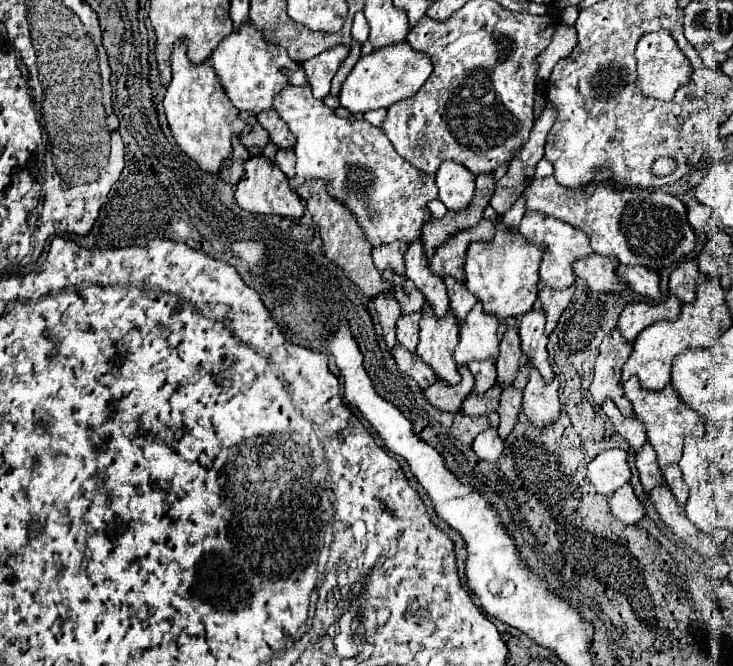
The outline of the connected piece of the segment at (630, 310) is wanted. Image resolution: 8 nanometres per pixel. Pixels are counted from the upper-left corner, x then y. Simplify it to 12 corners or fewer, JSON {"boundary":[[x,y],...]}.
{"boundary":[[670,294],[664,302],[630,302],[618,330],[628,342],[658,320],[674,320],[682,308]]}

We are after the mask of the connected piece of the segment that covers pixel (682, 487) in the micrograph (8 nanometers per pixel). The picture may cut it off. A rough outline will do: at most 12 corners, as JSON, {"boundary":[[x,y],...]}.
{"boundary":[[632,376],[624,394],[644,422],[664,482],[678,504],[688,486],[678,466],[688,434],[702,434],[672,384],[652,392]]}

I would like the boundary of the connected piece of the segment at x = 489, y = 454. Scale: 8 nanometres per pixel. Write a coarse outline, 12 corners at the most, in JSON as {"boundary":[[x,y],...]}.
{"boundary":[[490,426],[474,438],[472,448],[482,460],[496,462],[504,444]]}

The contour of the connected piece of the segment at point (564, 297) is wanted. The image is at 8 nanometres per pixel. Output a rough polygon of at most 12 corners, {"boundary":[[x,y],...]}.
{"boundary":[[576,284],[566,290],[540,286],[538,298],[548,314],[546,334],[554,330]]}

